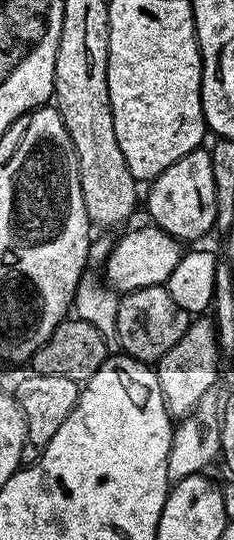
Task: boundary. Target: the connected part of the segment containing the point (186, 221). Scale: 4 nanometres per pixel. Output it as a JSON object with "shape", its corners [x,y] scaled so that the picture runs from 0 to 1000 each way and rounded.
{"shape":[[[821,276],[782,294],[731,302],[714,317],[658,328],[637,350],[637,394],[650,415],[714,428],[778,450],[842,450],[855,439],[915,430],[927,415],[927,370],[919,369],[919,324],[902,324],[893,276]]]}

